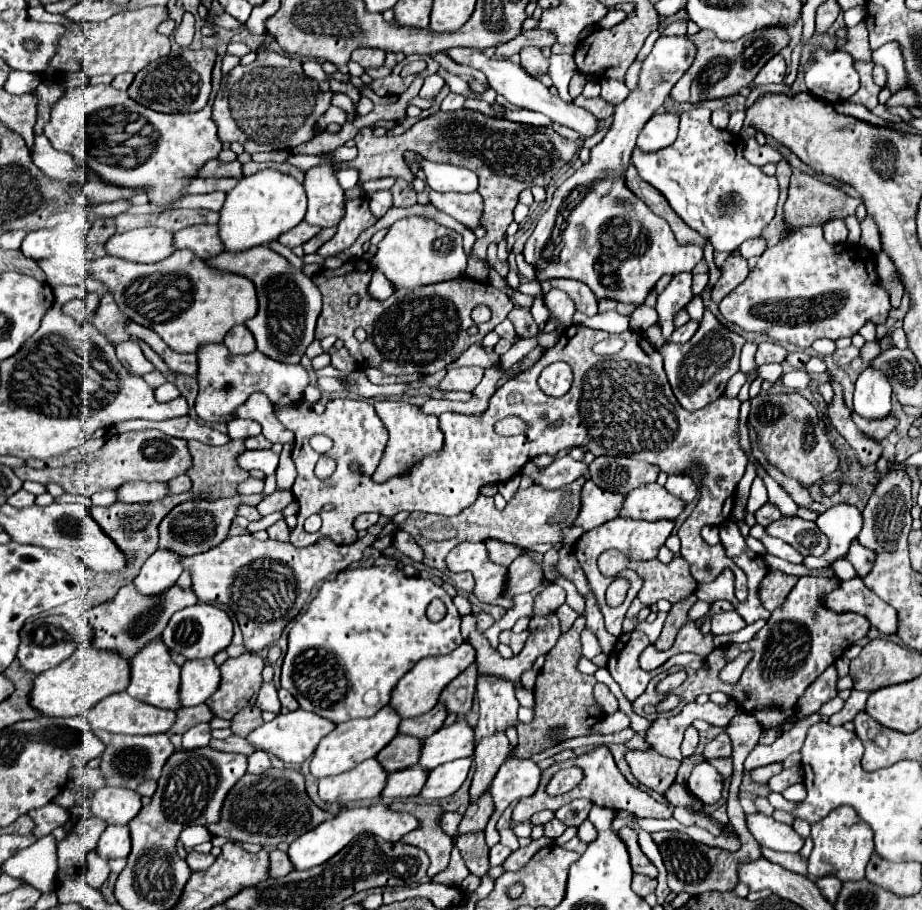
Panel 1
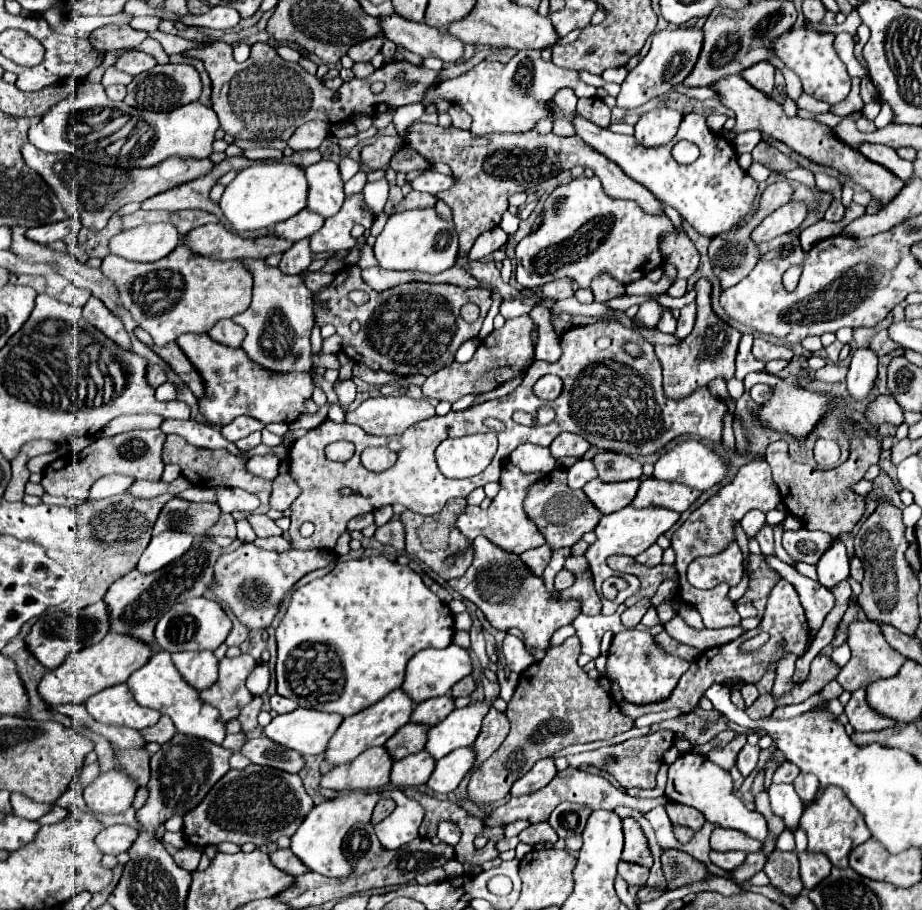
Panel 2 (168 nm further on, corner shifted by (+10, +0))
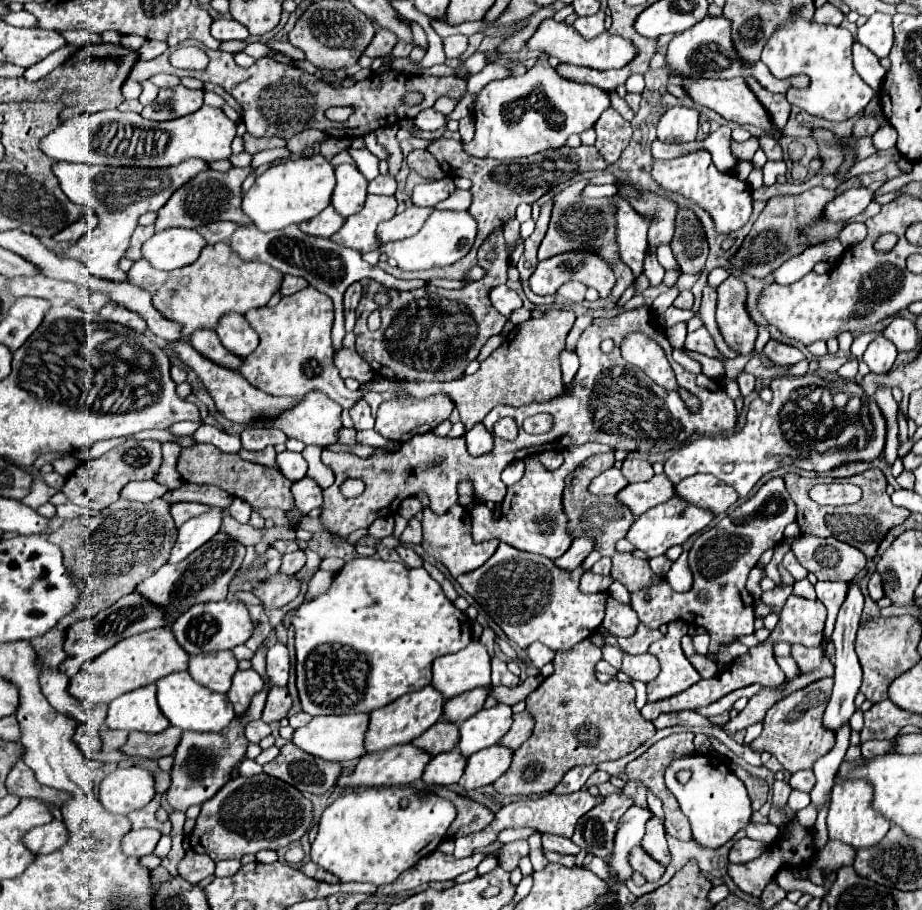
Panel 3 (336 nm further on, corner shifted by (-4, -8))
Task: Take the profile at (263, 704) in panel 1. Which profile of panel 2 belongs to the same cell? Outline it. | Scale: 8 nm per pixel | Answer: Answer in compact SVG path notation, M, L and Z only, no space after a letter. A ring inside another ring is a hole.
M258 661L256 667L254 667L254 671L250 673L250 677L246 679L246 687L248 687L254 695L262 695L262 693L268 689L268 683L270 683L268 663Z

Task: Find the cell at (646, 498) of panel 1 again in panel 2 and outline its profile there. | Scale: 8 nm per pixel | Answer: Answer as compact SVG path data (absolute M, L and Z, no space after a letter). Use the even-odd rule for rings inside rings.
M648 477L642 481L640 491L636 499L632 501L634 507L648 507L648 505L660 505L668 509L676 509L678 513L686 511L702 491L692 489L682 483L672 483L672 481L662 481L656 477Z

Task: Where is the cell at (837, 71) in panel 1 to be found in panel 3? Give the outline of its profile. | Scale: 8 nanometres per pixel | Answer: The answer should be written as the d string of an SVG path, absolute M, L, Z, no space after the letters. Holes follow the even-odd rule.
M796 19L792 23L782 25L766 43L764 51L762 51L762 63L768 65L768 69L776 75L776 77L790 77L790 75L798 75L798 73L806 73L810 77L810 87L808 89L790 89L786 93L788 101L792 105L798 105L802 111L808 111L810 115L818 115L824 119L832 119L832 121L846 121L850 117L854 117L856 113L862 113L866 103L876 95L872 87L868 87L862 77L854 71L852 65L852 43L854 37L850 31L842 29L842 27L834 27L834 25L818 25L814 21L802 21Z

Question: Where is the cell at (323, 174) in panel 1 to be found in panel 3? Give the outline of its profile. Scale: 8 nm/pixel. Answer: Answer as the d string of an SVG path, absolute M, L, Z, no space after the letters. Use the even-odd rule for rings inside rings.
M340 165L334 171L336 171L336 187L332 193L332 207L342 217L350 217L364 207L368 181L354 165Z

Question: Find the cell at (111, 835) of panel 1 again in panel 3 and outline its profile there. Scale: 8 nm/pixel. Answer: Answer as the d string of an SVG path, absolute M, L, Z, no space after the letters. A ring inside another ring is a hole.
M156 829L130 831L122 839L122 851L130 857L144 857L154 851L158 839L160 839L160 831L156 831Z

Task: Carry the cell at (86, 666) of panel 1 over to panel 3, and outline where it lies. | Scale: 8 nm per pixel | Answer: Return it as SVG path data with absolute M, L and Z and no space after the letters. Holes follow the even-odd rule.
M162 627L154 631L144 631L134 637L122 639L106 653L84 663L82 669L70 679L68 693L78 701L110 703L112 699L128 691L134 691L138 687L144 687L148 683L154 683L164 675L170 675L174 671L184 671L188 667L188 657L190 655L176 643L170 629Z

